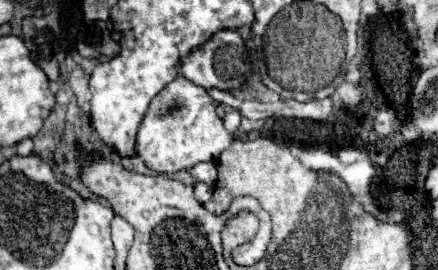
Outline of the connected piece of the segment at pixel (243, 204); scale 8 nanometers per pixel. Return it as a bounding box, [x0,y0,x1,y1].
[228,196,264,222]

